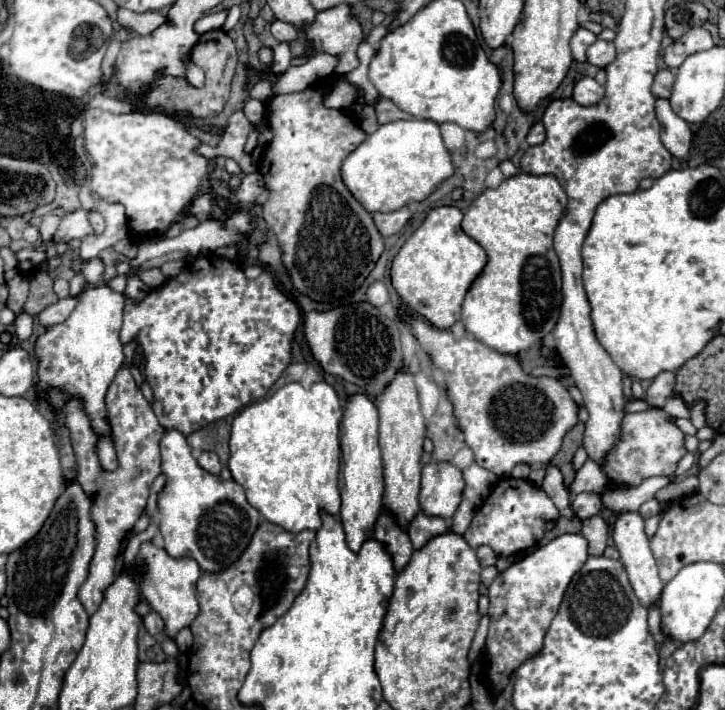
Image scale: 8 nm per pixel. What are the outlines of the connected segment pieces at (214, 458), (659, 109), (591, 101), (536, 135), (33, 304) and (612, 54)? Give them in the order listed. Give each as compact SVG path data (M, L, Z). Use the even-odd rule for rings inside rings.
M204 451L200 457L198 457L198 463L202 469L206 469L208 473L212 475L220 475L220 461L218 461L218 455L212 453L212 451Z
M656 99L656 117L660 121L660 131L662 131L662 143L664 147L678 159L686 161L688 151L690 151L690 141L692 141L692 131L688 123L678 117L668 99Z
M592 77L578 79L574 85L574 91L572 91L572 99L578 105L596 105L602 97L604 97L604 87L598 85L596 79L592 79Z
M536 123L532 129L530 129L530 133L528 133L528 137L526 137L526 141L530 143L530 145L540 145L542 141L544 141L544 137L546 137L546 131L544 131L544 125L542 123Z
M38 273L30 281L30 295L28 301L24 303L24 311L30 315L38 315L40 311L44 311L48 305L54 305L56 301L58 297L52 289L52 279L48 277L48 273Z
M594 41L590 47L588 47L588 63L594 65L594 67L600 67L604 69L606 65L610 65L612 61L616 59L616 49L610 41Z

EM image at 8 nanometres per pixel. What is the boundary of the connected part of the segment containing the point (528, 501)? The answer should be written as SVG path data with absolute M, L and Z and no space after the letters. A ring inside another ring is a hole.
M504 477L486 497L484 505L478 509L464 537L472 549L488 545L494 549L498 557L508 557L524 549L530 549L536 541L540 541L556 525L558 517L560 513L544 489L534 487L524 479Z

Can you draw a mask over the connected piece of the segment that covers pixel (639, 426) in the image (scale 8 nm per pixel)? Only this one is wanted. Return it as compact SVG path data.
M650 407L642 413L626 413L620 425L620 439L608 451L604 459L604 473L614 485L628 485L638 487L648 477L668 477L676 471L678 461L686 455L684 447L684 433L674 423L674 417L668 415L664 409Z

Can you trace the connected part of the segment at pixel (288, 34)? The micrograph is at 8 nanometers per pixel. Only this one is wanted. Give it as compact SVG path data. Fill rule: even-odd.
M272 21L270 25L270 33L278 39L278 41L294 41L296 39L296 29L290 23L284 21Z

